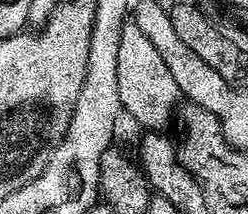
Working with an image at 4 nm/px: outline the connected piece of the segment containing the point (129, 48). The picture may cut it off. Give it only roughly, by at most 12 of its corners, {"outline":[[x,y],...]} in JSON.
{"outline":[[132,23],[116,55],[120,103],[146,131],[180,105],[176,79]]}

